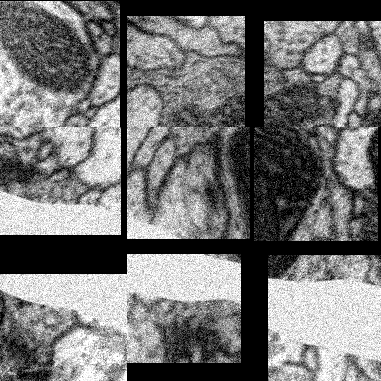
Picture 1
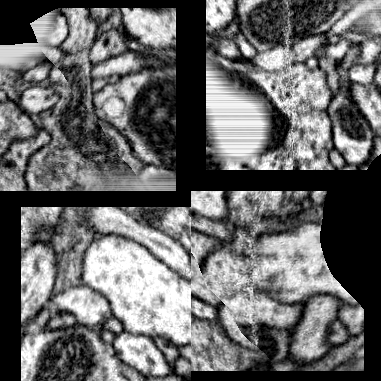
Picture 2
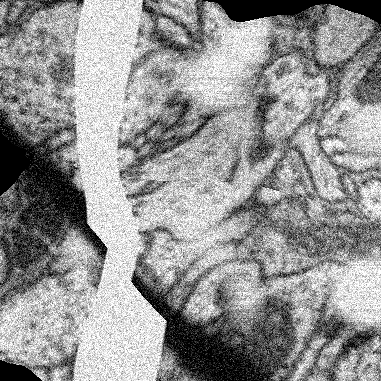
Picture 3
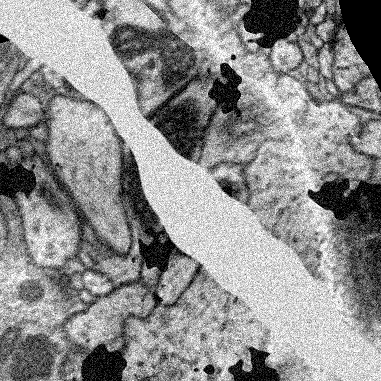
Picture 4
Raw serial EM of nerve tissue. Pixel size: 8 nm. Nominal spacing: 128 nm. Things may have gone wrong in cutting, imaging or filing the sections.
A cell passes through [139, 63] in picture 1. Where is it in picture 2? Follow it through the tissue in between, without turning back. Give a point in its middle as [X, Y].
[29, 282]

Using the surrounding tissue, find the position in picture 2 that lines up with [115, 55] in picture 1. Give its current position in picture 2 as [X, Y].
[70, 293]

